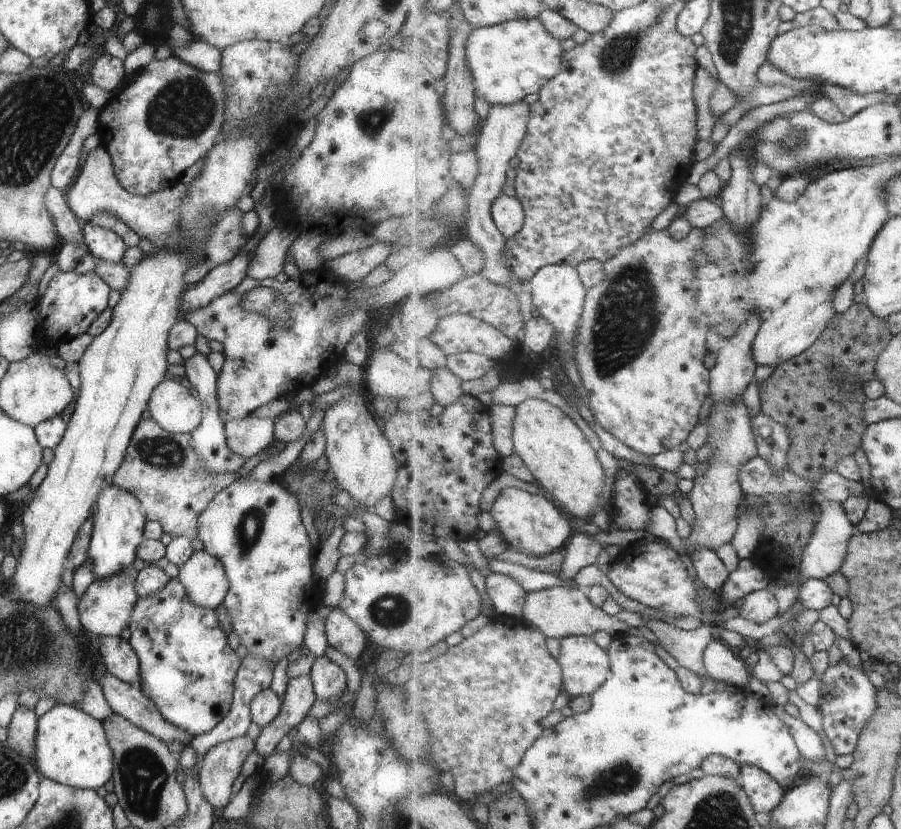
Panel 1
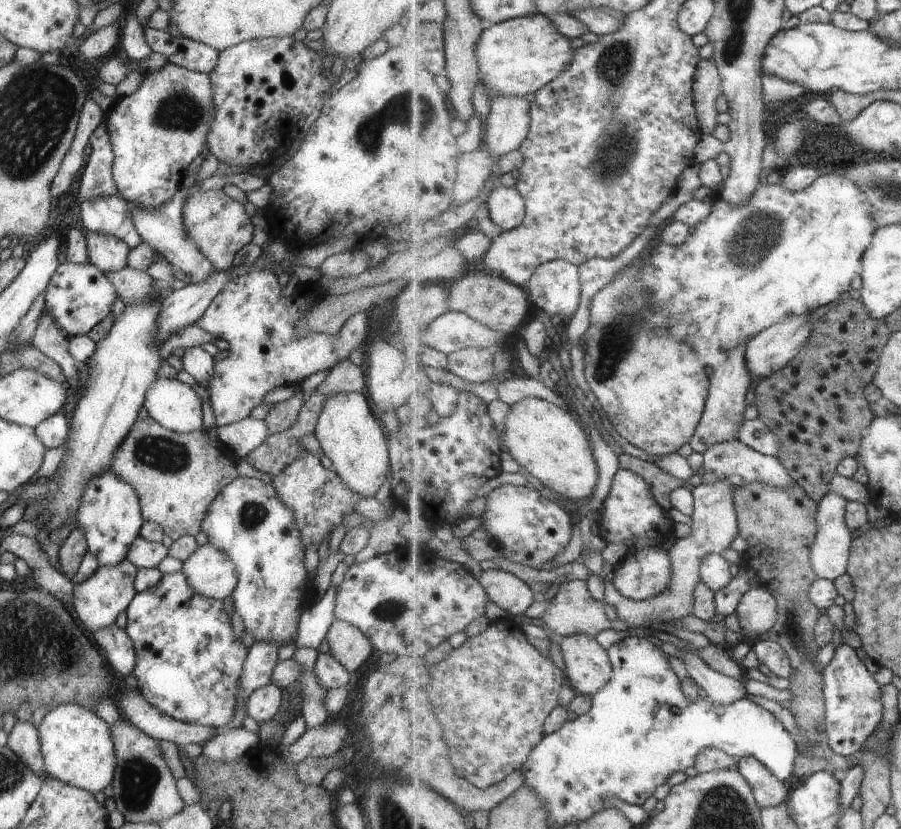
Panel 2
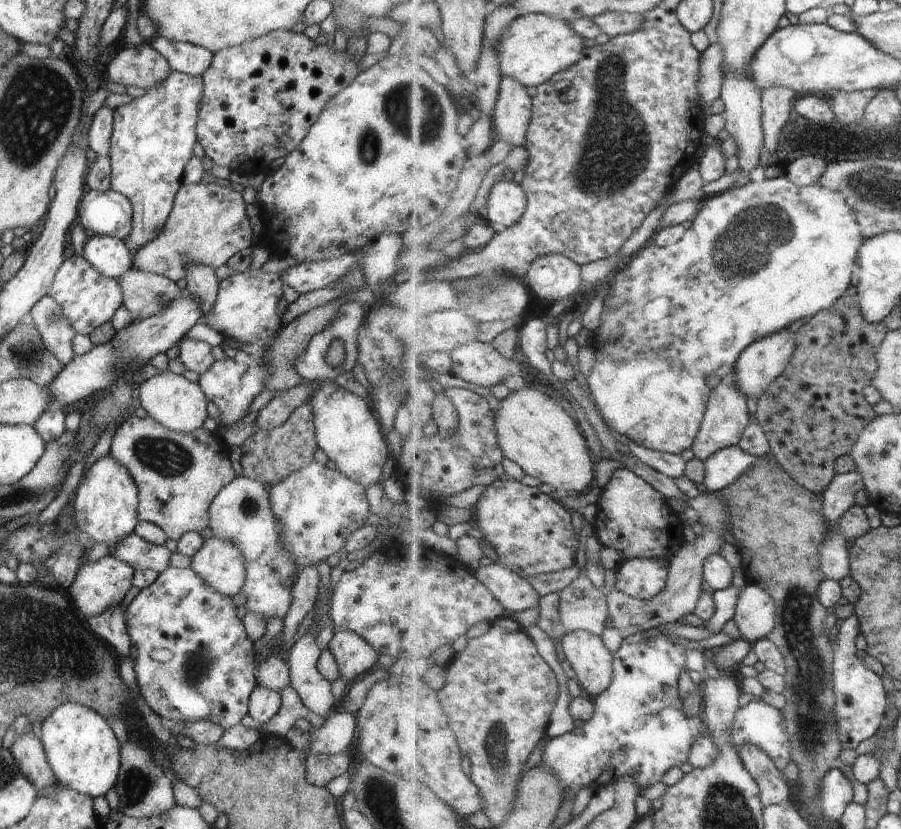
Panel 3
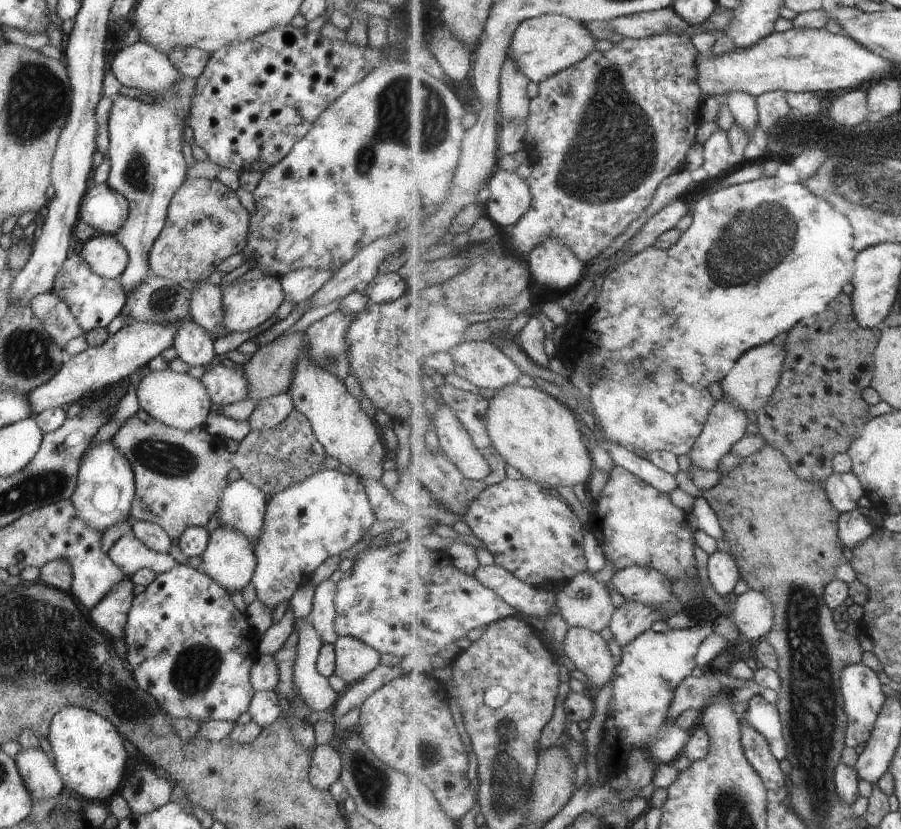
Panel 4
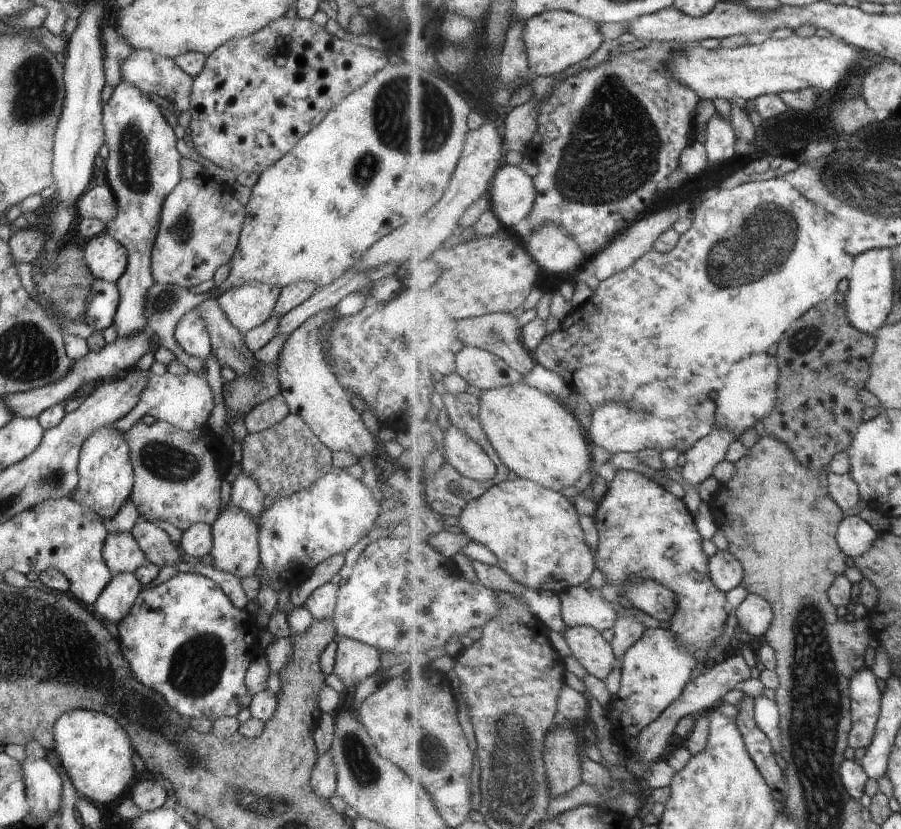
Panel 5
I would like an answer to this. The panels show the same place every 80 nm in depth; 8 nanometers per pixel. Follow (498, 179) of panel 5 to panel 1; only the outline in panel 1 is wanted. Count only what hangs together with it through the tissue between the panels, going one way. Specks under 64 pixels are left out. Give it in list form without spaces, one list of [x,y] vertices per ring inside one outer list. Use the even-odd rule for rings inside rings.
[[[501,193],[501,196],[493,201],[492,217],[508,239],[523,228],[526,214],[524,206],[516,195],[509,196],[509,194]]]

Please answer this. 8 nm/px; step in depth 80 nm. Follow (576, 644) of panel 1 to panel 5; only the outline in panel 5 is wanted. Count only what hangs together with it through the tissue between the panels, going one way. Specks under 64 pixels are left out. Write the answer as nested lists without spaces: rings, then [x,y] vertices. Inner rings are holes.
[[[579,625],[567,629],[565,640],[573,656],[589,674],[605,680],[613,672],[616,654],[601,631],[592,626]]]

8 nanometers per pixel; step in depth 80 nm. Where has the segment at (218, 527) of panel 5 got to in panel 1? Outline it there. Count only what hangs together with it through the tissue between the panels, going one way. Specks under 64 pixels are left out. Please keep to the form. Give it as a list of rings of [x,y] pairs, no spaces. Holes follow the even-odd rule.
[[[205,549],[193,551],[176,576],[187,598],[197,606],[215,610],[228,589],[223,565]]]

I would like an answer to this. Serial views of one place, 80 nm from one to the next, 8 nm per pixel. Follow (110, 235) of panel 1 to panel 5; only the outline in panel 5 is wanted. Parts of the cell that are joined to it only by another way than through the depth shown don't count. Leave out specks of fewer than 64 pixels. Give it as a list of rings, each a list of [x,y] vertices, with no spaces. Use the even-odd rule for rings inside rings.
[[[107,233],[91,237],[82,251],[85,264],[95,279],[115,282],[123,274],[127,262],[125,247]]]

